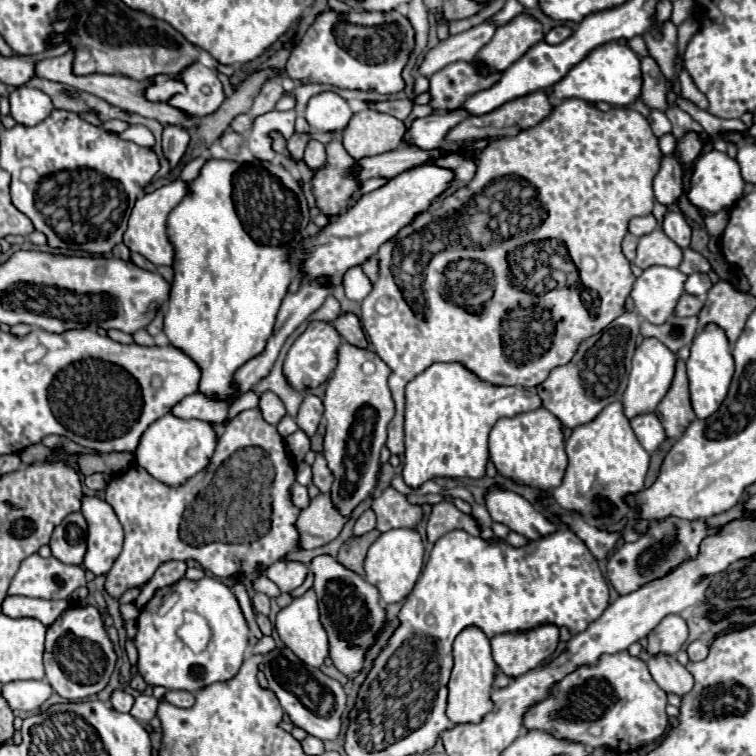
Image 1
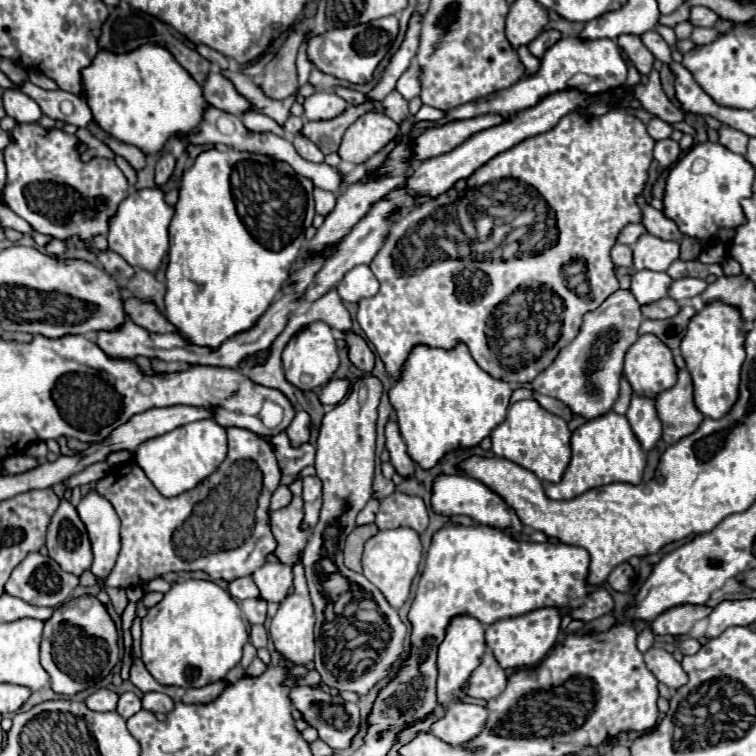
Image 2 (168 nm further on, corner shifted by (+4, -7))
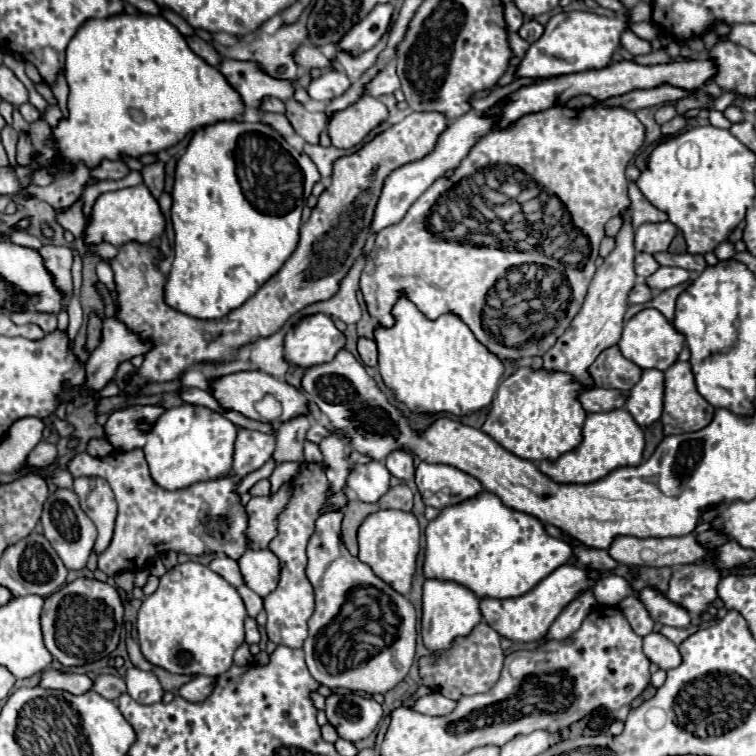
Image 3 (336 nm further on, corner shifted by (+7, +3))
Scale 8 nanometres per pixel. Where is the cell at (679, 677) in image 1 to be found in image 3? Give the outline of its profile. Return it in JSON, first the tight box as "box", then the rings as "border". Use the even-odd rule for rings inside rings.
{"box":[643,632,681,670],"border":[[[651,632],[643,638],[643,652],[651,662],[655,662],[663,670],[671,670],[681,664],[681,654],[677,646],[657,632]]]}

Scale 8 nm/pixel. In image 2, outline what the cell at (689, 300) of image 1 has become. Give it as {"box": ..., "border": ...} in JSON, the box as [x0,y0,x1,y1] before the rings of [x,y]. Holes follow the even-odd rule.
{"box":[642,296,680,320],"border":[[[670,296],[654,302],[654,304],[648,304],[648,306],[642,306],[642,314],[646,318],[652,318],[652,320],[666,320],[666,318],[672,318],[674,314],[678,314],[680,306],[678,302],[674,302]]]}

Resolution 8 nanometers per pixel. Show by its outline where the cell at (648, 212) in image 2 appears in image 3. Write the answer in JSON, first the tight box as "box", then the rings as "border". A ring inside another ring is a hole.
{"box":[629,182,667,228],"border":[[[635,182],[629,184],[629,200],[631,200],[631,218],[633,218],[633,228],[641,226],[643,222],[665,222],[667,214],[655,208],[635,186]]]}

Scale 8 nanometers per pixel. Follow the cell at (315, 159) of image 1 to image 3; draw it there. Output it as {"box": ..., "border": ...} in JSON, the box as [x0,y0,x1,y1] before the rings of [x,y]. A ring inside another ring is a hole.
{"box":[285,98,327,144],"border":[[[289,98],[285,100],[285,116],[289,118],[295,132],[305,138],[309,144],[319,142],[319,134],[327,128],[327,114],[325,112],[307,112],[303,104]]]}

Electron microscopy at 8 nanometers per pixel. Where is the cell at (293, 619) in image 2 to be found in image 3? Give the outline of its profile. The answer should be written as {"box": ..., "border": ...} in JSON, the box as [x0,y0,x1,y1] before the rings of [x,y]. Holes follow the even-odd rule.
{"box":[263,464,331,648],"border":[[[301,464],[297,478],[291,480],[293,494],[285,504],[285,510],[277,518],[277,536],[271,540],[269,550],[281,560],[281,578],[277,588],[263,598],[267,612],[267,638],[275,644],[289,648],[301,648],[307,638],[307,620],[315,610],[315,596],[311,582],[305,576],[307,568],[307,542],[315,530],[315,520],[321,516],[331,496],[331,484],[323,472],[323,464]]]}

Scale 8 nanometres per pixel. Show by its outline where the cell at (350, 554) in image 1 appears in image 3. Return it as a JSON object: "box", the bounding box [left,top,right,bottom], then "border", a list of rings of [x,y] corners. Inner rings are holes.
{"box":[341,498,379,556],"border":[[[351,498],[345,508],[343,508],[343,526],[341,526],[341,536],[347,546],[347,550],[357,556],[357,528],[363,522],[363,518],[371,512],[377,512],[379,504],[363,504],[361,500]]]}

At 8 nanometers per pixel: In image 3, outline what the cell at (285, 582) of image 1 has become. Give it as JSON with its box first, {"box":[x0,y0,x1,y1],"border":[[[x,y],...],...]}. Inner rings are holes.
{"box":[237,550,279,598],"border":[[[251,550],[237,560],[241,568],[241,576],[245,584],[257,592],[261,598],[265,598],[269,592],[273,592],[279,584],[279,558],[271,550]]]}

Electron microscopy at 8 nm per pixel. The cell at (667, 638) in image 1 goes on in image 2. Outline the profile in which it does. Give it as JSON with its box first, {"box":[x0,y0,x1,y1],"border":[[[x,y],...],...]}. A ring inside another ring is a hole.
{"box":[650,606,712,636],"border":[[[676,606],[676,608],[670,608],[666,612],[662,612],[652,624],[650,624],[650,630],[656,634],[656,636],[682,636],[682,634],[688,634],[694,626],[696,620],[702,620],[704,616],[708,616],[712,612],[712,608],[708,606]]]}

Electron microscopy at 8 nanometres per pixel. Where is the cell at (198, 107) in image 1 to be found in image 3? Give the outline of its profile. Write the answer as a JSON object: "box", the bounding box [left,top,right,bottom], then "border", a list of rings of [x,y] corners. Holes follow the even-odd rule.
{"box":[219,58,295,108],"border":[[[225,58],[219,66],[219,72],[241,94],[247,108],[257,108],[265,96],[287,100],[295,94],[295,86],[291,80],[267,76],[267,72],[263,72],[263,68],[259,68],[259,64],[251,60],[241,62]]]}

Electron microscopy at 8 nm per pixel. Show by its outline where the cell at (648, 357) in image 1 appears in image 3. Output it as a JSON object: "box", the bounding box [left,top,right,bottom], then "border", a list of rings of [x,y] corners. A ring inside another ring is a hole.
{"box":[619,308,685,370],"border":[[[645,308],[645,310],[637,312],[631,320],[625,322],[625,328],[623,328],[623,334],[619,340],[619,348],[625,358],[635,362],[643,370],[647,370],[647,368],[667,370],[677,360],[677,356],[683,348],[683,340],[685,340],[685,336],[679,330],[675,330],[675,326],[659,310]]]}

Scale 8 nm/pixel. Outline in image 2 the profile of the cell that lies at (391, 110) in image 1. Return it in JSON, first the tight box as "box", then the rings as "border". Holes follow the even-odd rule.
{"box":[334,88,366,106],"border":[[[334,88],[334,92],[336,92],[340,98],[344,98],[350,106],[360,106],[360,104],[366,102],[366,96],[364,96],[362,92],[358,92],[358,90],[350,90],[350,88]]]}

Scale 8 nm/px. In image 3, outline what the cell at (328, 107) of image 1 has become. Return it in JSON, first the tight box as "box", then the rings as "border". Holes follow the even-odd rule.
{"box":[307,70,351,102],"border":[[[323,70],[319,78],[313,78],[307,92],[313,100],[323,100],[323,102],[331,102],[337,96],[341,96],[343,92],[347,92],[347,88],[351,86],[351,80],[347,78],[345,72],[341,70]]]}

